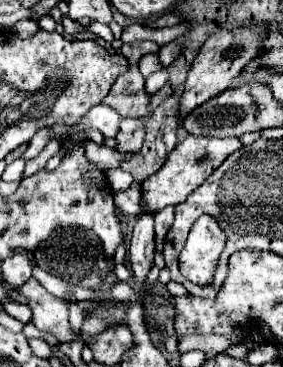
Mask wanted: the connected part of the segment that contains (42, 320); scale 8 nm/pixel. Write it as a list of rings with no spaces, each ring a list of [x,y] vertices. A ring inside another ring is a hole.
[[[30,279],[28,287],[18,287],[16,291],[28,299],[28,307],[34,313],[32,323],[40,331],[52,333],[60,343],[76,339],[68,325],[68,305],[64,299],[50,295],[36,279]]]

